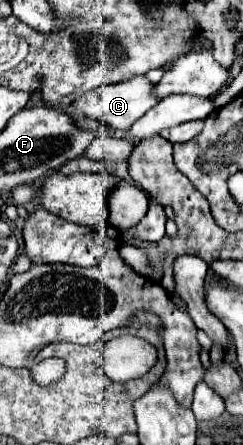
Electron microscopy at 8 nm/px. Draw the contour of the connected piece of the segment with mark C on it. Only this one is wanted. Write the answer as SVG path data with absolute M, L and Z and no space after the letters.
M132 76L124 82L98 86L96 90L86 92L74 102L78 114L84 114L88 118L98 118L112 130L130 130L130 126L156 104L158 104L158 98L154 96L154 84L146 76Z

